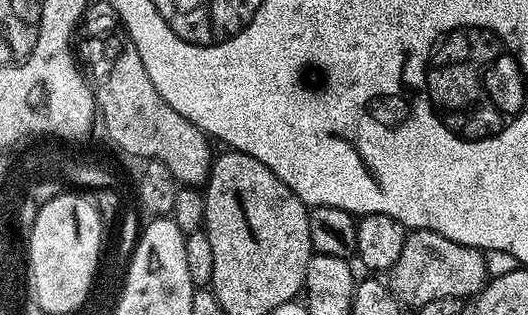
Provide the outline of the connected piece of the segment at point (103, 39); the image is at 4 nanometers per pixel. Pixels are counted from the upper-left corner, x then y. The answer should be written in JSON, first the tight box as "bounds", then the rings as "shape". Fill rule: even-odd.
{"bounds":[76,25,211,186],"shape":[[[121,25],[116,33],[94,35],[90,37],[90,43],[76,43],[76,49],[90,49],[92,53],[94,67],[86,68],[84,76],[94,92],[96,113],[107,135],[134,157],[164,163],[168,171],[172,171],[175,182],[179,182],[182,173],[186,173],[183,186],[201,186],[210,175],[211,138],[164,103],[160,91],[152,87],[152,79],[148,79],[148,71],[144,71],[144,63],[140,63],[140,51],[136,51],[126,28]],[[142,92],[151,97],[151,101],[143,105],[138,98]]]}

